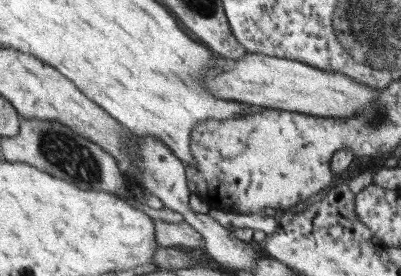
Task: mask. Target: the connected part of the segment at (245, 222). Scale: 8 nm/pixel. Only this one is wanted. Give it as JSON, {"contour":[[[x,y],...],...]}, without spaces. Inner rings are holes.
{"contour":[[[208,210],[208,216],[218,222],[222,228],[228,232],[236,232],[240,228],[250,228],[250,230],[260,230],[266,236],[272,236],[276,232],[276,218],[266,216],[264,212],[258,214],[234,214],[234,212],[224,212],[224,210]]]}

